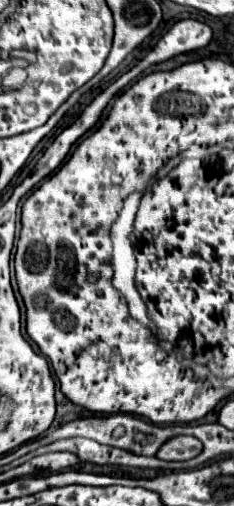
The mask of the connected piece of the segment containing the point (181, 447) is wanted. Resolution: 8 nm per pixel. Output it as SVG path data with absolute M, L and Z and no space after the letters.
M178 436L170 438L170 442L166 442L156 456L162 460L190 460L196 458L200 452L202 452L202 442L198 438Z

